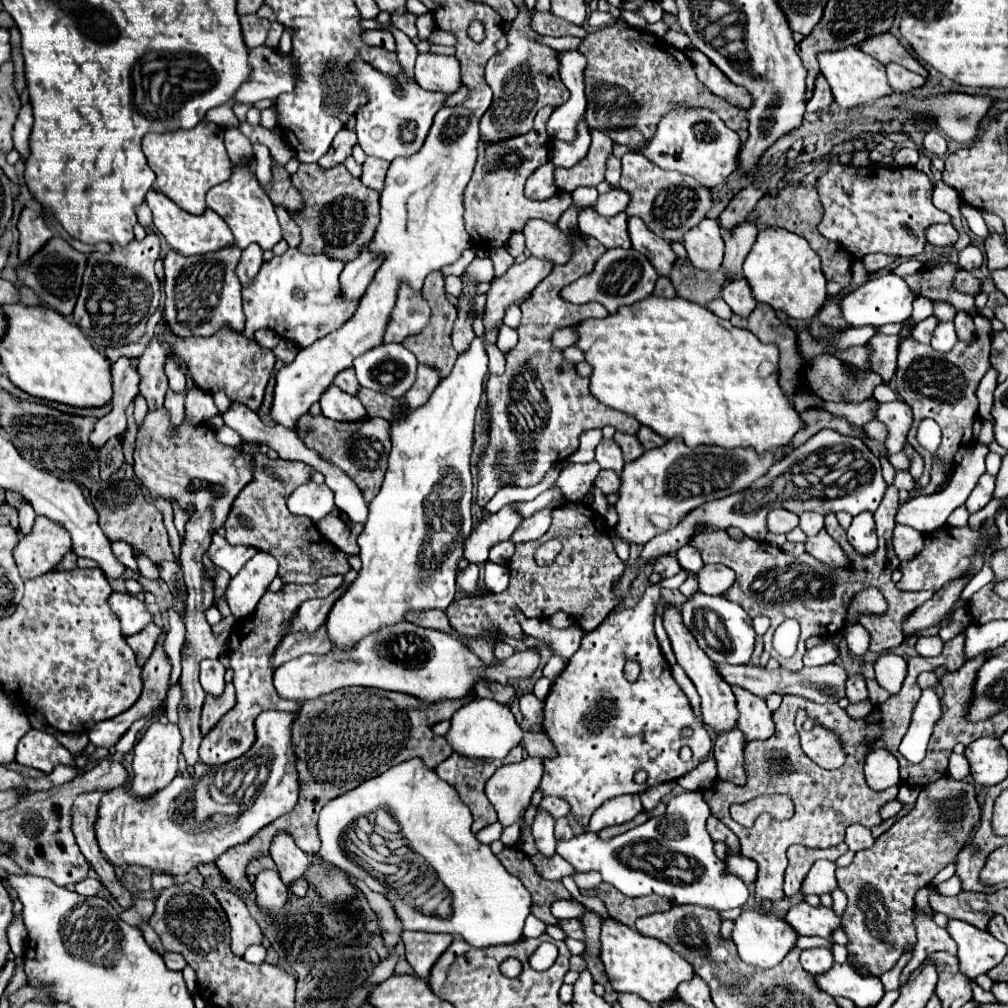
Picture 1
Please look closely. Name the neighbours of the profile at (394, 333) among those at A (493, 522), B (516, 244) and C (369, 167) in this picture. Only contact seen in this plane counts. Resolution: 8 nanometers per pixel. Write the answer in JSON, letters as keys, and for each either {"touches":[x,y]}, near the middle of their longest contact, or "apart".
{"A":"apart","B":"apart","C":"apart"}

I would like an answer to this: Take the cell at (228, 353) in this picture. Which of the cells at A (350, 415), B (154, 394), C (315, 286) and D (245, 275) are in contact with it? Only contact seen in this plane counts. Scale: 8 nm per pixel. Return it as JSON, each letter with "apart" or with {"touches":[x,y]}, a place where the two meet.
{"A":"apart","B":{"touches":[169,347]},"C":{"touches":[247,337]},"D":"apart"}

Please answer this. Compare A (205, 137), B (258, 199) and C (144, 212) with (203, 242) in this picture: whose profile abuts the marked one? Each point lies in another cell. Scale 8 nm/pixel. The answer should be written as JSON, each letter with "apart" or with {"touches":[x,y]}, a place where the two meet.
{"A":{"touches":[176,203]},"B":{"touches":[225,223]},"C":{"touches":[150,210]}}

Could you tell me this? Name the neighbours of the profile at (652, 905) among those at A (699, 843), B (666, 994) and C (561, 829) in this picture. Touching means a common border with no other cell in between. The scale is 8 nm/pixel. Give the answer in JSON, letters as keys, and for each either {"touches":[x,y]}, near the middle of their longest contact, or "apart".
{"A":{"touches":[637,896]},"B":{"touches":[623,923]},"C":"apart"}

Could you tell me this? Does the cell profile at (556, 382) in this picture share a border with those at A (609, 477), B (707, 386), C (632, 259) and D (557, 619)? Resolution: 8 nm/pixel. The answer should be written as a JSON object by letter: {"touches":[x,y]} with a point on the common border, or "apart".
{"A":"apart","B":{"touches":[611,407]},"C":{"touches":[578,279]},"D":"apart"}

